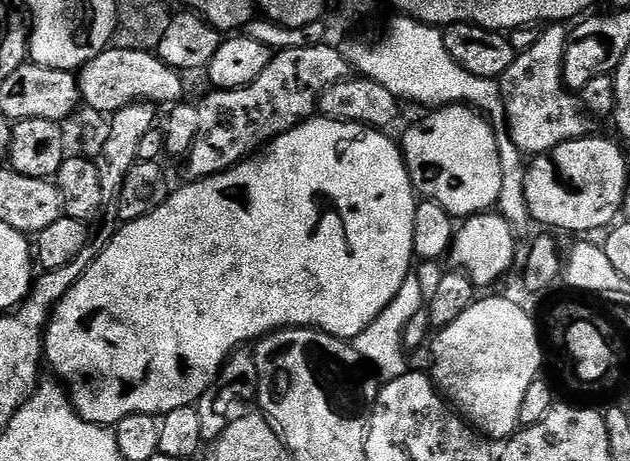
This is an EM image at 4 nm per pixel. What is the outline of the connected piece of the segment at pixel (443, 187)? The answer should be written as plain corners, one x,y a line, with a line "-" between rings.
444,105
433,111
436,112
434,112
433,115
426,116
421,123
414,124
413,127
405,133
404,139
402,138
404,164
408,166
408,176
412,178
413,187
416,188
417,192
419,192
424,199
433,199
438,205
445,207
454,217
471,217
495,208
502,193
503,173
502,161
500,160
501,140
499,138
496,139
497,132
494,130
492,124
483,114
480,114
477,110
467,105

